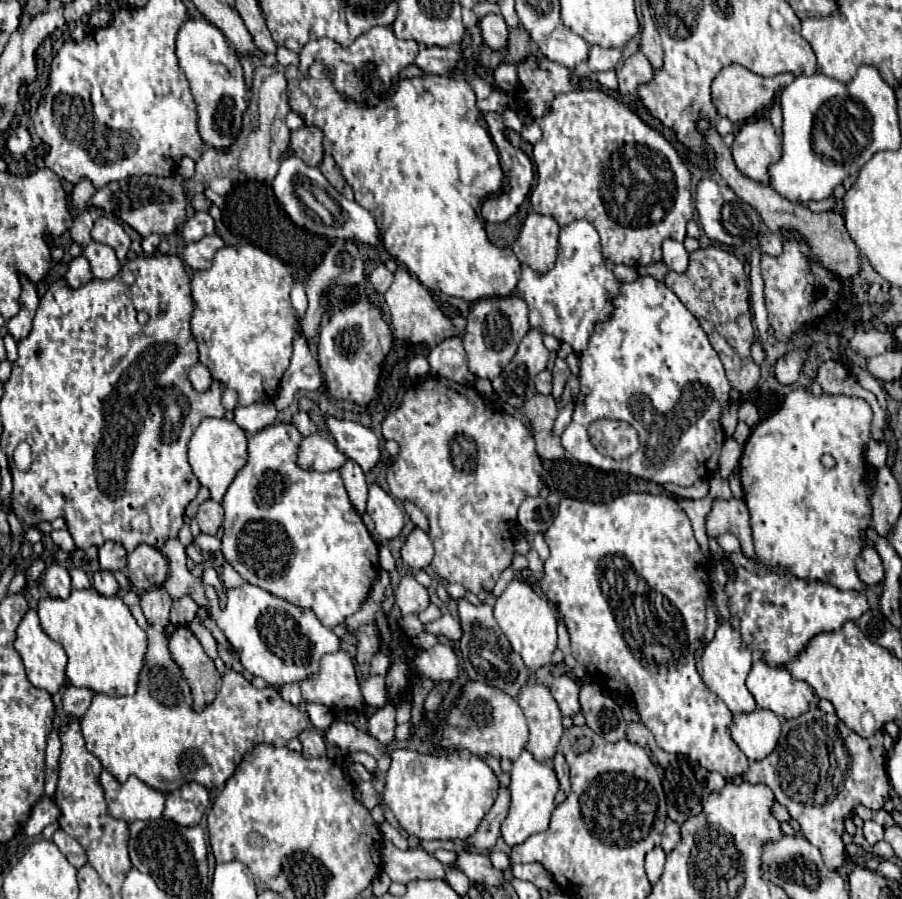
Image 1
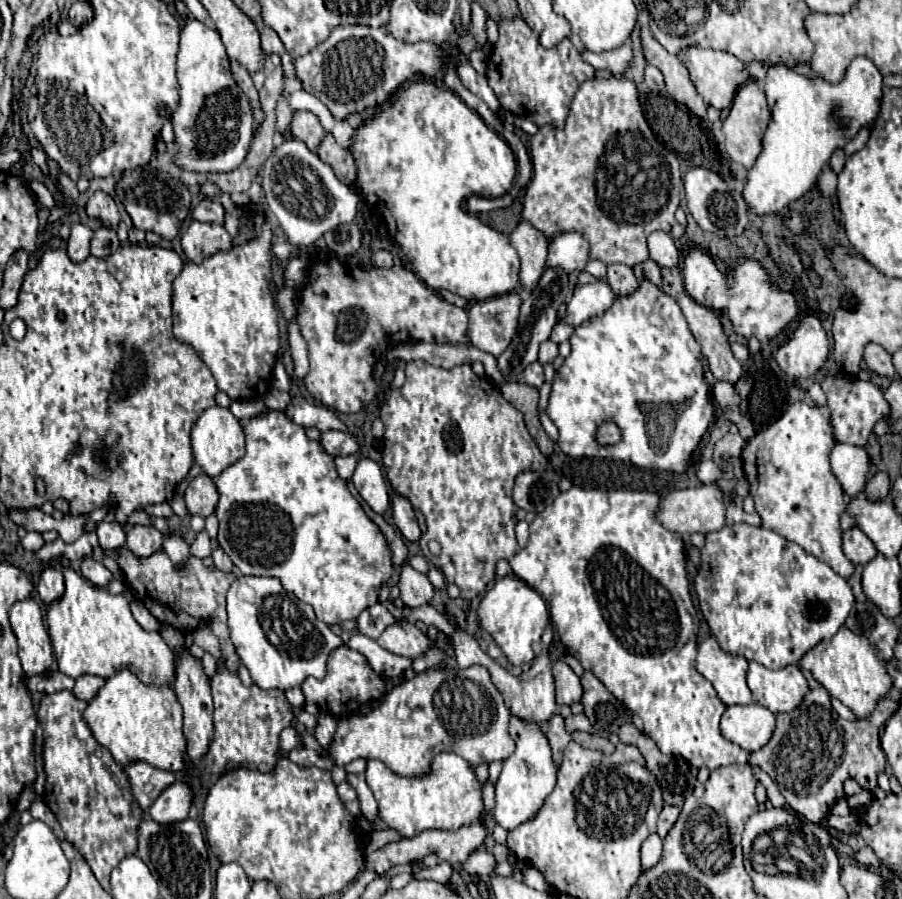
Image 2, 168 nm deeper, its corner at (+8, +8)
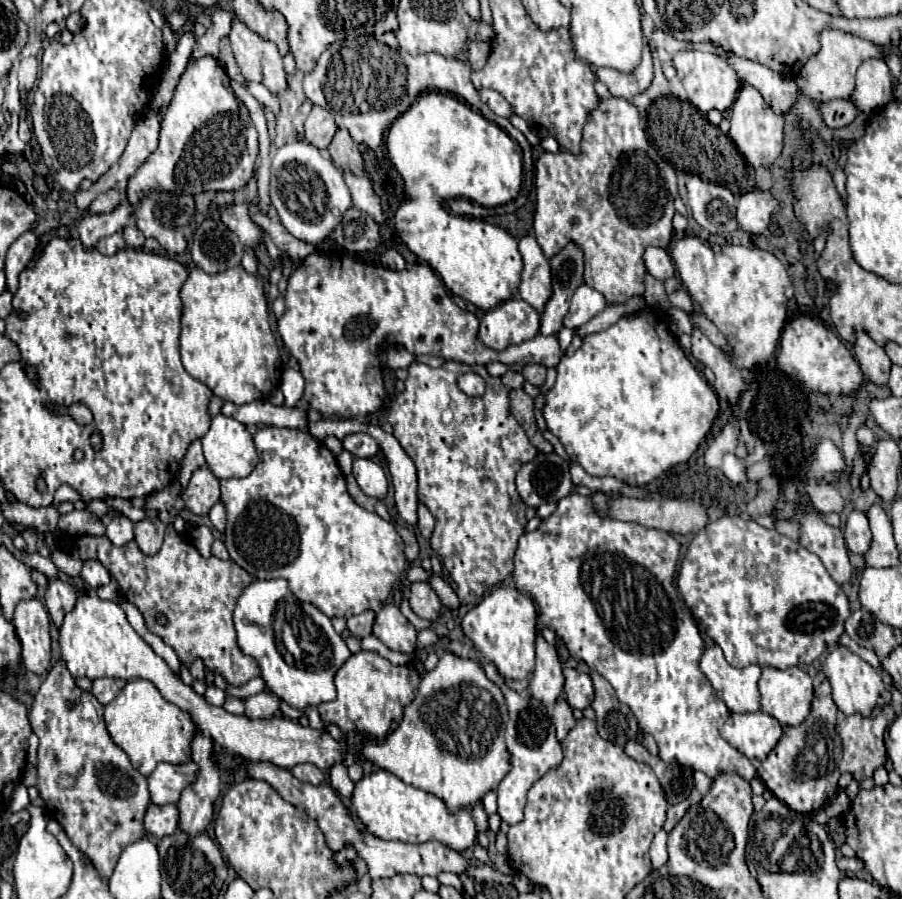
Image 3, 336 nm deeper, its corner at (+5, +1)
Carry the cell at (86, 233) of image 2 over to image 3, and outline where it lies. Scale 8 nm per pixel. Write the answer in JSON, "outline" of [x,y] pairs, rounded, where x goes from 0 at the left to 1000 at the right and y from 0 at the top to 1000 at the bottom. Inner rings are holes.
{"outline":[[[225,63],[225,66],[207,72],[205,81],[201,83],[201,88],[194,97],[194,103],[192,103],[192,110],[185,119],[185,126],[181,128],[174,166],[143,197],[139,221],[123,237],[94,239],[90,244],[85,257],[90,261],[92,273],[103,275],[112,264],[119,264],[119,261],[125,261],[125,259],[136,259],[136,253],[145,244],[154,224],[170,210],[185,212],[185,215],[192,215],[192,217],[216,217],[216,215],[223,215],[223,212],[263,212],[263,210],[269,210],[280,199],[285,172],[287,172],[285,143],[280,141],[274,121],[267,117],[267,112],[256,101],[254,86],[247,79],[247,75],[236,63]]]}

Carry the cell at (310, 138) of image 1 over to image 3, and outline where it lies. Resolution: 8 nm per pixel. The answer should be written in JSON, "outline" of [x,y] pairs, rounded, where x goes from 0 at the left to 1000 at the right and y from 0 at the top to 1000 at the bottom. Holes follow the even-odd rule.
{"outline":[[[347,117],[338,135],[338,155],[351,166],[363,166],[371,146],[374,146],[374,139],[369,135],[369,126],[354,117]]]}

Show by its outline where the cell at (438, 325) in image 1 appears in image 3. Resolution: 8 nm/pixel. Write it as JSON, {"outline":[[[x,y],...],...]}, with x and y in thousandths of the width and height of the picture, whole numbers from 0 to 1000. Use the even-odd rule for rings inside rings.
{"outline":[[[347,281],[320,308],[316,337],[318,344],[309,355],[309,373],[331,402],[338,419],[336,444],[360,464],[374,462],[378,466],[391,466],[396,462],[416,459],[422,453],[427,430],[418,386],[429,377],[453,384],[453,390],[460,395],[480,395],[516,406],[555,402],[558,406],[598,404],[615,408],[622,399],[615,373],[595,373],[560,390],[535,384],[529,375],[531,355],[509,344],[500,335],[487,306],[476,295],[467,293],[456,299],[433,301],[396,290],[385,283]]]}

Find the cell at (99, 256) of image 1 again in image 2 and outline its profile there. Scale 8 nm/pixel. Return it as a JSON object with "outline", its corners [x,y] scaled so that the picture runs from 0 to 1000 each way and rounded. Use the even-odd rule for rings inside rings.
{"outline":[[[109,254],[100,269],[100,283],[106,287],[118,287],[118,285],[126,283],[131,278],[131,274],[133,274],[133,269],[131,269],[126,256]]]}

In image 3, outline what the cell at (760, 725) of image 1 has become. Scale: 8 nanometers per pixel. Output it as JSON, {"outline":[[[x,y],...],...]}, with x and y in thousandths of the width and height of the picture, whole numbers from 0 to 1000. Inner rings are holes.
{"outline":[[[813,793],[799,809],[799,820],[817,831],[826,842],[846,846],[861,824],[866,822],[866,806],[855,795],[839,793]]]}

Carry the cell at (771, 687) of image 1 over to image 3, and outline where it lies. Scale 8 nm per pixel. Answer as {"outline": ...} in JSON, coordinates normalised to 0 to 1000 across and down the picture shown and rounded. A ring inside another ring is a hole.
{"outline":[[[846,742],[841,755],[841,769],[844,769],[844,791],[859,798],[868,809],[888,806],[899,793],[901,758],[888,742],[873,742],[873,744]]]}

